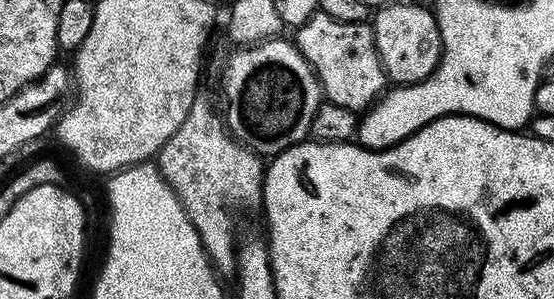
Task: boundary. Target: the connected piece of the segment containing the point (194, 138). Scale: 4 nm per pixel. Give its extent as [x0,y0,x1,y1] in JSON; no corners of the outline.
[157,96,265,276]

